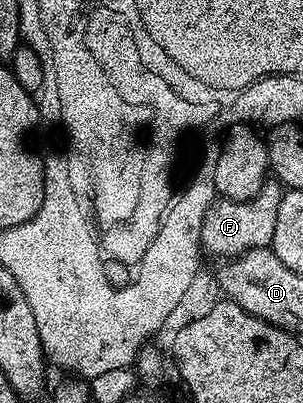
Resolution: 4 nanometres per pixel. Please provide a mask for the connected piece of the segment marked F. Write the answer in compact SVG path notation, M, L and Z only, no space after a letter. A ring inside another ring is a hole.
M269 181L257 193L255 199L248 203L238 203L228 199L216 198L205 213L205 221L201 221L201 241L199 246L204 256L212 255L218 261L238 259L246 251L258 247L270 247L273 241L273 228L277 226L277 208L281 205L284 186L278 181Z

